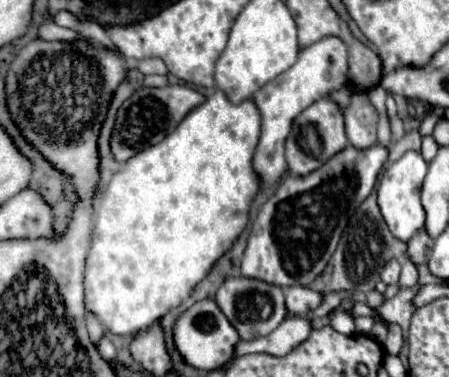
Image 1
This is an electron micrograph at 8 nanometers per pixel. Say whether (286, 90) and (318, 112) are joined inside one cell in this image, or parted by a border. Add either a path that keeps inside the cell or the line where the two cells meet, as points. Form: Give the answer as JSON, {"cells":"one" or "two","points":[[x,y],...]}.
{"cells":"two","points":[[288,174],[285,143],[296,116],[301,114],[306,108],[309,108],[314,102],[320,100],[320,98],[329,97]]}

